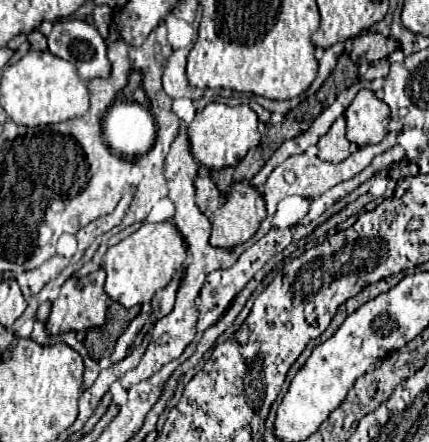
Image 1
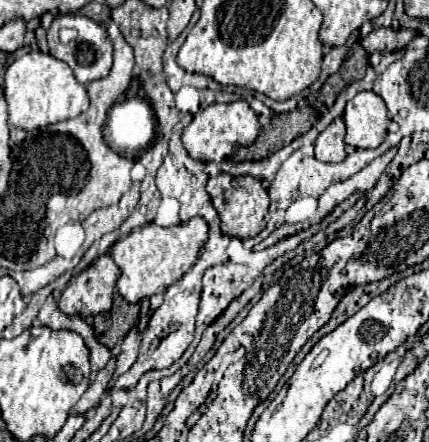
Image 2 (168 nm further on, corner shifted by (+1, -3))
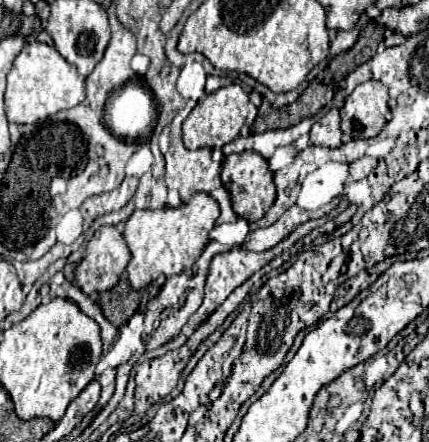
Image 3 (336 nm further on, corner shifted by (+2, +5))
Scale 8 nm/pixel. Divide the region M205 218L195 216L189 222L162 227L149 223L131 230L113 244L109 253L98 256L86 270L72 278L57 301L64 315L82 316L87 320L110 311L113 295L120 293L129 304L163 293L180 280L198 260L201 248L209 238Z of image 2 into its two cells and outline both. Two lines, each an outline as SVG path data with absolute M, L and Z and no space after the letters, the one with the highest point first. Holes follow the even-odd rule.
M195 216L189 222L175 226L162 227L149 223L134 228L127 236L121 237L110 251L112 259L121 270L115 287L116 292L129 304L165 292L195 265L201 248L209 238L208 227L205 218Z
M110 252L98 256L86 270L66 284L57 301L60 311L87 320L110 311L119 276L121 270Z

